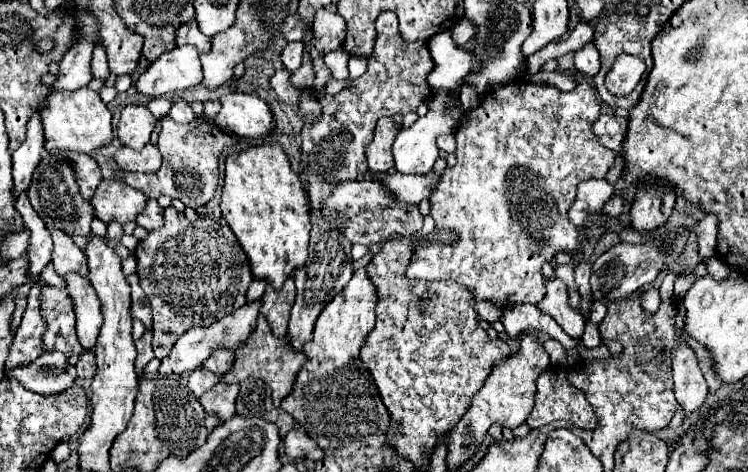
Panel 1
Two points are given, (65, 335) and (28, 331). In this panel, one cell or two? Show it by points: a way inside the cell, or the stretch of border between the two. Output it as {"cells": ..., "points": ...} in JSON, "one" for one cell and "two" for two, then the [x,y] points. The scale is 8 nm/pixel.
{"cells":"two","points":[[44,283],[39,294],[40,311],[42,312],[42,317],[46,324],[46,330],[42,337],[44,351]]}

